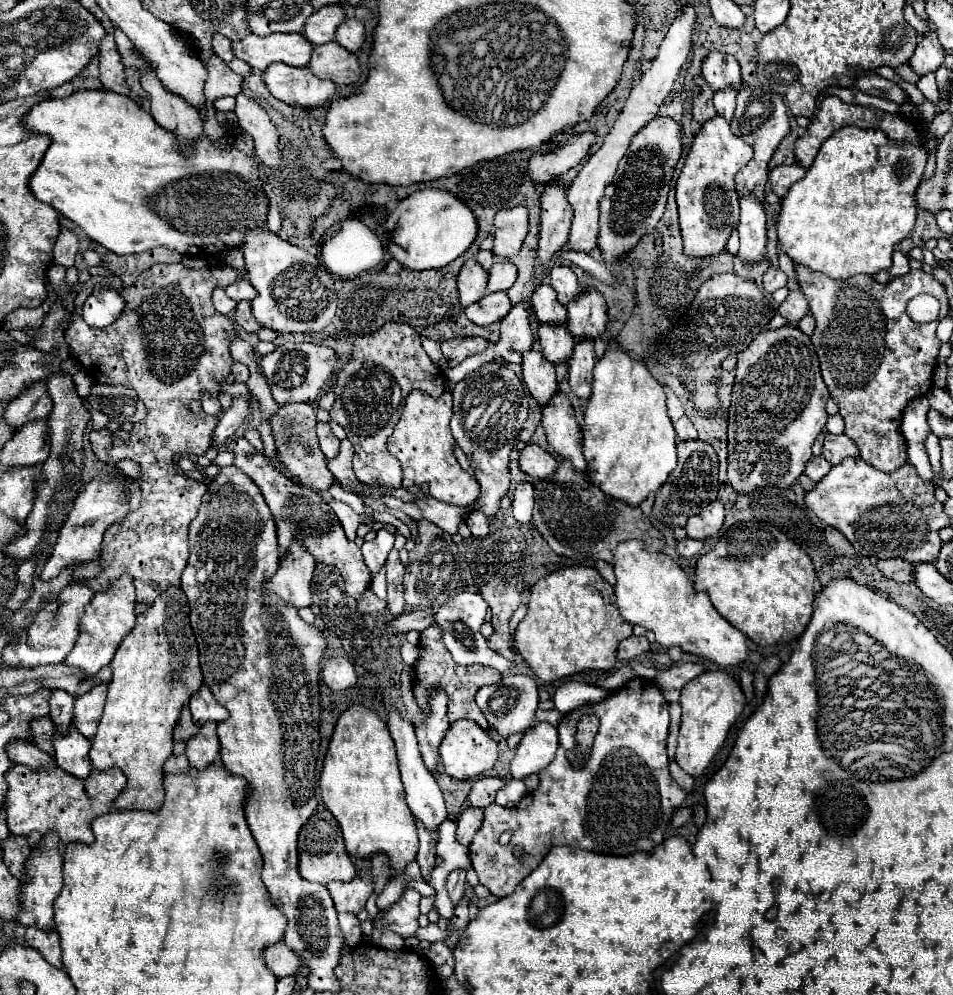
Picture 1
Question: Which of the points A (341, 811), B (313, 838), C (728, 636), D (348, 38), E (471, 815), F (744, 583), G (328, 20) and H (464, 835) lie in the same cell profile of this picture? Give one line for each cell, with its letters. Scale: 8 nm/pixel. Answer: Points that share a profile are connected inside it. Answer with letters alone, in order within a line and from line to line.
A
B
C
D
E H
F
G

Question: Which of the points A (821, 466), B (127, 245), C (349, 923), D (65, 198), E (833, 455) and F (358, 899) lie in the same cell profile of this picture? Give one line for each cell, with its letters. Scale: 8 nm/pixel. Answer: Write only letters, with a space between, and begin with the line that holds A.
A
B D
C
E
F

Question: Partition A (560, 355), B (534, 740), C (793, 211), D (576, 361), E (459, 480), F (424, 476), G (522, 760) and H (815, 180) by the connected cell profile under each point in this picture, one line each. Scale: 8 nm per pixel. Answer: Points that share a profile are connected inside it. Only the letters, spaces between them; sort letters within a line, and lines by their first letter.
A
B G
C H
D
E F

